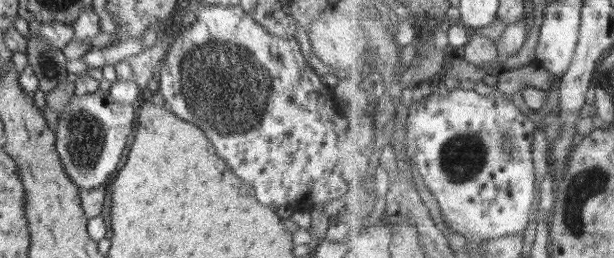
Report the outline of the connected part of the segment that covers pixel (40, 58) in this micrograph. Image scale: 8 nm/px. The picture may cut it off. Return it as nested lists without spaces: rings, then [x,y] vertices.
[[[36,31],[29,32],[26,41],[28,64],[32,66],[44,93],[67,81],[68,58],[61,49],[45,41]]]

